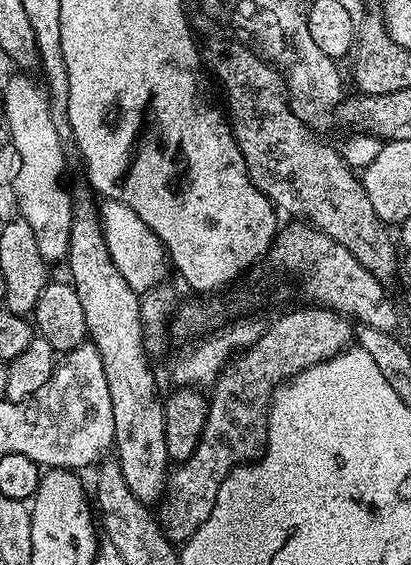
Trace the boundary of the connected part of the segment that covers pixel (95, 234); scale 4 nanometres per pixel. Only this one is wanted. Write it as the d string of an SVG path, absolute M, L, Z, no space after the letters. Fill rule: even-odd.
M81 206L74 207L71 222L71 238L69 239L69 276L75 294L79 294L79 303L83 305L83 314L87 318L88 339L99 350L103 358L103 372L107 374L107 390L111 394L111 406L115 414L115 459L123 470L123 478L127 478L127 486L131 486L131 494L139 498L147 506L158 503L165 495L167 473L171 461L167 454L165 441L165 402L163 392L157 389L157 380L149 369L147 349L144 344L145 328L141 324L141 296L127 286L127 280L119 274L115 262L111 258L111 250L107 250L107 242L103 238L103 227Z

